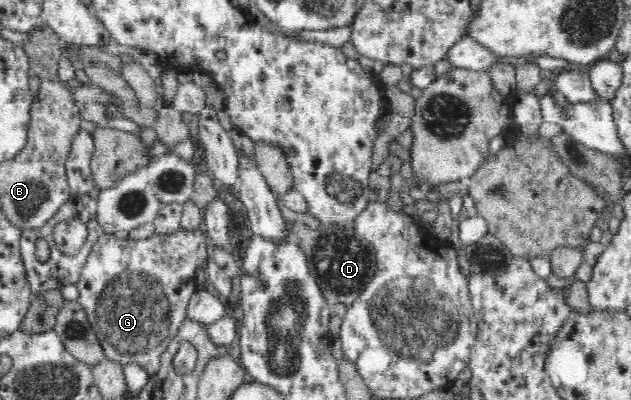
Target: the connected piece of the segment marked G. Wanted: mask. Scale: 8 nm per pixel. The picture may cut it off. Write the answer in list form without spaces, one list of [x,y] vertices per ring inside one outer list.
[[[202,225],[197,229],[179,226],[173,233],[156,234],[147,239],[119,239],[103,232],[85,259],[77,289],[78,302],[104,352],[104,357],[119,362],[123,367],[137,363],[150,375],[159,371],[159,357],[187,317],[187,305],[198,291],[195,271],[205,268],[210,257],[208,238]]]

